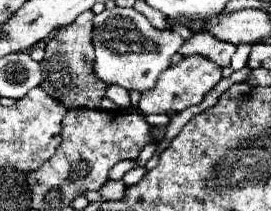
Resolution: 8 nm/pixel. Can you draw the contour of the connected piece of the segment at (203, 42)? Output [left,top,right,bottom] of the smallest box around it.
[179,31,235,67]

